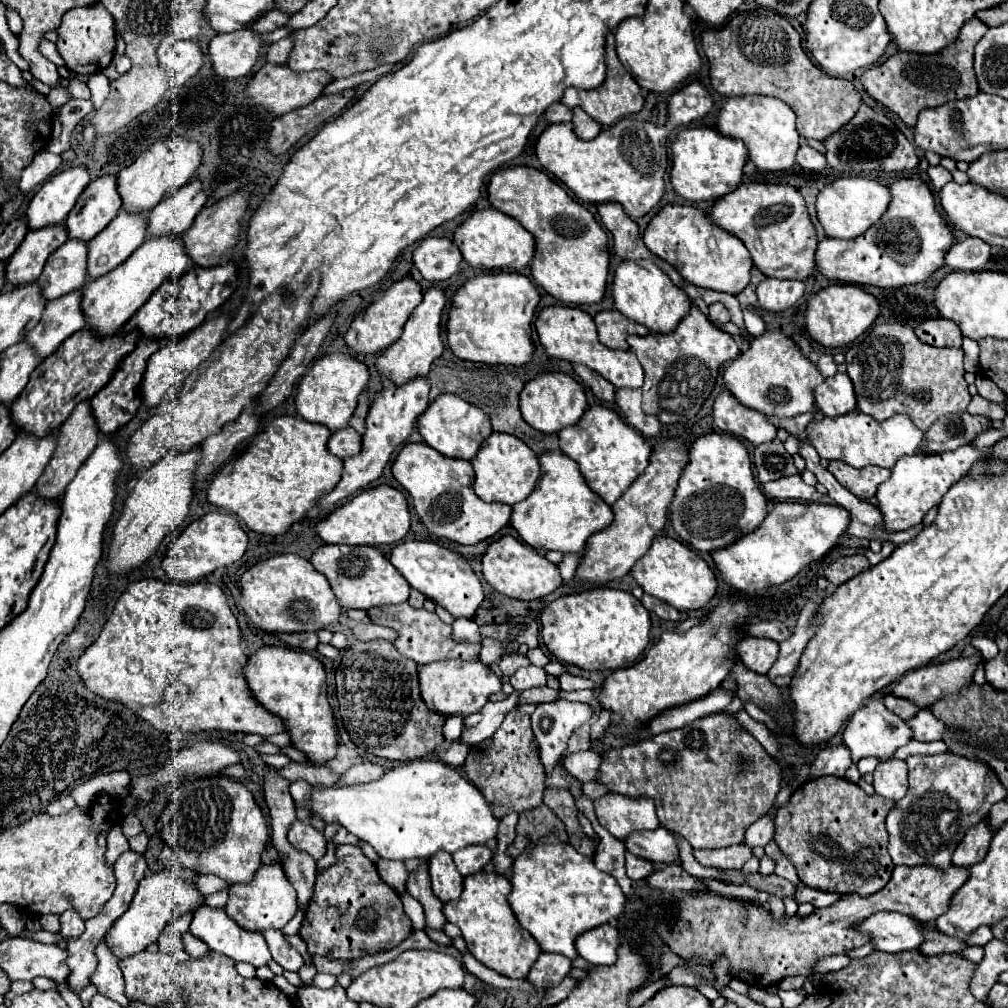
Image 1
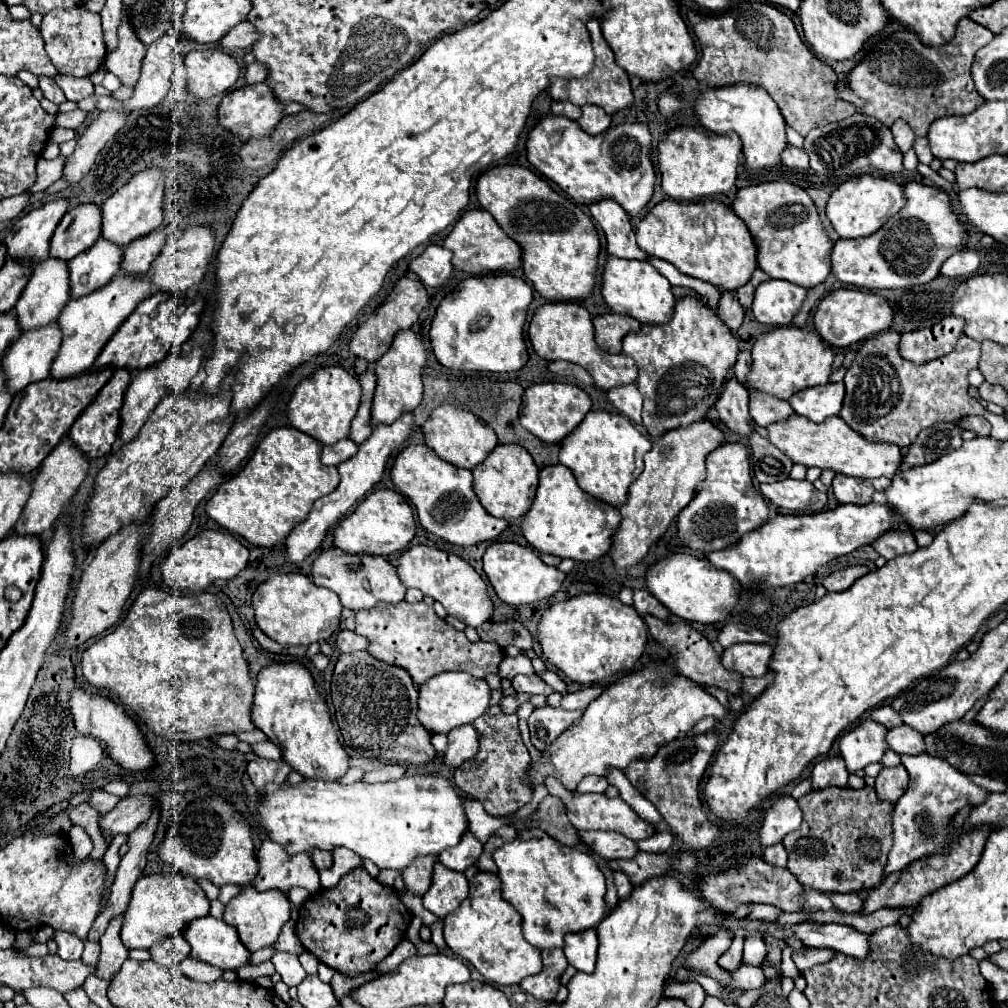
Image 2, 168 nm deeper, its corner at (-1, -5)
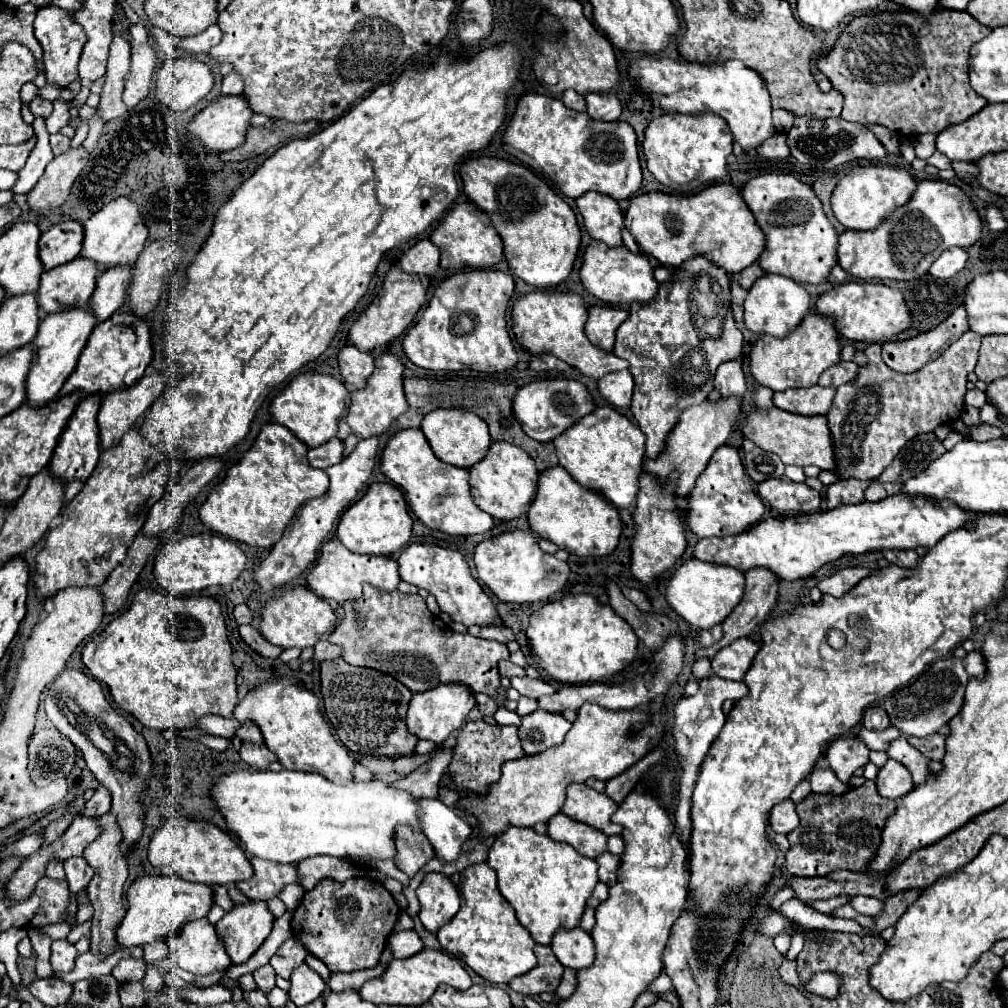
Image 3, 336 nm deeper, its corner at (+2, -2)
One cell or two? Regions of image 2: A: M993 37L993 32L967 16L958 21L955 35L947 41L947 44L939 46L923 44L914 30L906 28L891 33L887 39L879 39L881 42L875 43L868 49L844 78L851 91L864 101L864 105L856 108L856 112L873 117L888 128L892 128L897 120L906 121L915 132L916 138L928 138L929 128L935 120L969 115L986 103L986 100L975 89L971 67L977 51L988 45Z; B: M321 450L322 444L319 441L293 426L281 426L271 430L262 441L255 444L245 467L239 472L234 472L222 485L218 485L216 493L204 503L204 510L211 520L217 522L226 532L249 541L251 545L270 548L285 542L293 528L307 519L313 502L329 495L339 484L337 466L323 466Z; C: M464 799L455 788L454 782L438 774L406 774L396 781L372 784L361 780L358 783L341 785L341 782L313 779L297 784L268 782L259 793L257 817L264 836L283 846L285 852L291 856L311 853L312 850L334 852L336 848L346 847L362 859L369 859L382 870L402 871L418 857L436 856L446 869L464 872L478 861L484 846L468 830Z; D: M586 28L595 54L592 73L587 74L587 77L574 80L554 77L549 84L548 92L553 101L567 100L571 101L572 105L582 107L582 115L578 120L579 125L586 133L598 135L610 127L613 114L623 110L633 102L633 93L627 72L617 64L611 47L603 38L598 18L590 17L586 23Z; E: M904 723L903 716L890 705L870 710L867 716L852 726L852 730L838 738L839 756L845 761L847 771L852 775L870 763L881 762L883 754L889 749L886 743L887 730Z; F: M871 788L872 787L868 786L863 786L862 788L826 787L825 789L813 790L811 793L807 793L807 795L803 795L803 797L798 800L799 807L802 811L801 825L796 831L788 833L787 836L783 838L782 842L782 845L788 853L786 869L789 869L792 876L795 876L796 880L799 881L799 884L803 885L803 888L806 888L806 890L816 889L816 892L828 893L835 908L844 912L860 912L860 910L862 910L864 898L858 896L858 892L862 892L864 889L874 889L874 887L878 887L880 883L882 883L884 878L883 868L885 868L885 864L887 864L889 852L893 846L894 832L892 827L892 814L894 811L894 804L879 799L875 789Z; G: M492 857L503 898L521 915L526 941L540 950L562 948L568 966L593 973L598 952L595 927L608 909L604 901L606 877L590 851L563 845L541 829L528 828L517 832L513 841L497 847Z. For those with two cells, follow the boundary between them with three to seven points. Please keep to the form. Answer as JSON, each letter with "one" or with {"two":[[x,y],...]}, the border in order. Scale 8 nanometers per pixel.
{"A":"one","B":"one","C":{"two":[[467,829],[453,847],[443,849],[436,856]]},"D":{"two":[[582,108],[587,103],[597,104],[611,116]]},"E":{"two":[[865,716],[877,723],[888,729]]},"F":{"two":[[857,892],[832,892],[829,894]]},"G":{"two":[[594,927],[569,932],[563,938],[562,947]]}}

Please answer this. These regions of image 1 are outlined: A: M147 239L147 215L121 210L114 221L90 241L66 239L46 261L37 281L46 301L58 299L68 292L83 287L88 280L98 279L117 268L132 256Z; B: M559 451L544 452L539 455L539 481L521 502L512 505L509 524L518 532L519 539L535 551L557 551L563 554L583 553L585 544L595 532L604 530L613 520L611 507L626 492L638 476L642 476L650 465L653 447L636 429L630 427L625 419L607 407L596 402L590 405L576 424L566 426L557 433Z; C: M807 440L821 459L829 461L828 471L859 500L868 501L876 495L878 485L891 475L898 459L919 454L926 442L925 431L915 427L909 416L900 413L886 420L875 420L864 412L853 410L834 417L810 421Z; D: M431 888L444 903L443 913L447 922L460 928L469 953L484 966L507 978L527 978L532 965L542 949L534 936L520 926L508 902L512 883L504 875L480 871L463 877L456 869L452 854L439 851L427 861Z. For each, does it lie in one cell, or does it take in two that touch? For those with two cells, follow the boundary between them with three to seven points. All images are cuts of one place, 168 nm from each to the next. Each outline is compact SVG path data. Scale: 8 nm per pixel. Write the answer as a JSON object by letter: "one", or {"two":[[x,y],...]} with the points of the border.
{"A":{"two":[[88,241],[86,252],[86,274],[88,279]]},"B":{"two":[[559,451],[561,450],[565,453],[577,465],[587,485],[611,506]]},"C":{"two":[[829,461],[841,459],[854,467],[872,464],[890,469]]},"D":{"two":[[464,877],[462,889],[457,898],[450,899],[444,903]]}}

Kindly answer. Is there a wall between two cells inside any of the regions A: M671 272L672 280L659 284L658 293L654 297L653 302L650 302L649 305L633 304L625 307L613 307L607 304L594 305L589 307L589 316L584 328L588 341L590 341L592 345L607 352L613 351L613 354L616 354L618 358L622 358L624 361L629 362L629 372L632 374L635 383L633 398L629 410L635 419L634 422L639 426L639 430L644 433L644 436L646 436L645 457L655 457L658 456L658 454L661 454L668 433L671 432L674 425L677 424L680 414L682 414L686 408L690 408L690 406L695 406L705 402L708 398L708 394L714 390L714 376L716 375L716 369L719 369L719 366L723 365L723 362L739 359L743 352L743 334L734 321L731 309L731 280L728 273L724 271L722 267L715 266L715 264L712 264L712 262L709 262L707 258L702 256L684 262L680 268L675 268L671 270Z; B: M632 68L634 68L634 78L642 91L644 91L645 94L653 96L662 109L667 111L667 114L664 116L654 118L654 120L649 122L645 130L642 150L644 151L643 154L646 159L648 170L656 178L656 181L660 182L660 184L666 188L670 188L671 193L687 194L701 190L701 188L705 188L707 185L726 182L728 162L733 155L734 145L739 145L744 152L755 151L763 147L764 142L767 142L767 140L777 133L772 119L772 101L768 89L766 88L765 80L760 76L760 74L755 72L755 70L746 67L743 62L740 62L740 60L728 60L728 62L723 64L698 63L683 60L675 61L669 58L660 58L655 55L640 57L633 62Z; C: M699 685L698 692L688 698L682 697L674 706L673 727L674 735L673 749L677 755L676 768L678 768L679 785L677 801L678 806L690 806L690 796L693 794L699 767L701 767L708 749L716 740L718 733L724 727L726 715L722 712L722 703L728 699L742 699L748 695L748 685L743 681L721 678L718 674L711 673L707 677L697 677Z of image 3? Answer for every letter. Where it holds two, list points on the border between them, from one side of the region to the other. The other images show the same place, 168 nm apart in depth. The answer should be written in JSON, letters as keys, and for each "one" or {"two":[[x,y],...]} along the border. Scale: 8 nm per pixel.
{"A":{"two":[[628,306],[627,318],[615,333],[613,350]]},"B":{"two":[[667,113],[715,113],[727,124],[736,143]]},"C":"one"}

